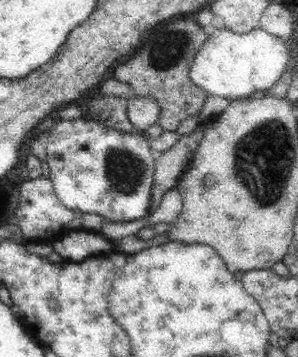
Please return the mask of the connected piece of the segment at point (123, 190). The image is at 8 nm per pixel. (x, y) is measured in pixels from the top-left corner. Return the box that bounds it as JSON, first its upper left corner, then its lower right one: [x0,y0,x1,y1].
[44,116,156,221]

